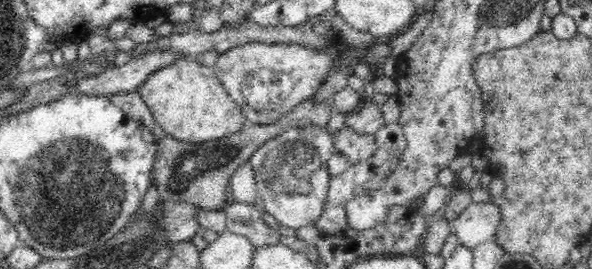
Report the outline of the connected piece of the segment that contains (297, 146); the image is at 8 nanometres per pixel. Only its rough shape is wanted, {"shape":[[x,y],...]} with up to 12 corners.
{"shape":[[326,127],[289,128],[249,160],[262,212],[320,220],[334,148]]}

